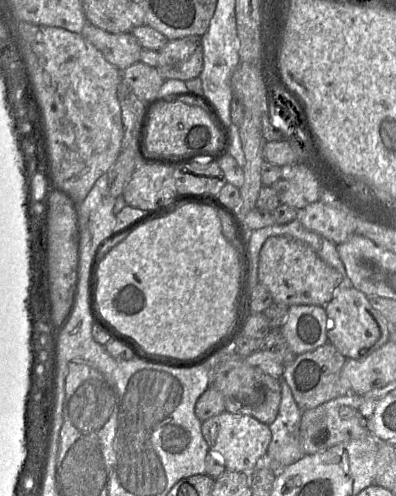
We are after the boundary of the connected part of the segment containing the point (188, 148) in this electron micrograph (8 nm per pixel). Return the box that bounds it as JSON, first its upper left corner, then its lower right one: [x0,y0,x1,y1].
[147,101,221,154]

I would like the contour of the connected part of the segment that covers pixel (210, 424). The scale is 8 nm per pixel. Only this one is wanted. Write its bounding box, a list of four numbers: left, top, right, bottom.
[202,411,272,472]

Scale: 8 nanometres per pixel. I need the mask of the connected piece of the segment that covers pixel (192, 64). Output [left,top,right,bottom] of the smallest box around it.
[156,35,203,81]

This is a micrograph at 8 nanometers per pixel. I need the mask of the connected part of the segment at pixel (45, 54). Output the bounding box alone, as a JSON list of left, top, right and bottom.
[18,20,124,206]

